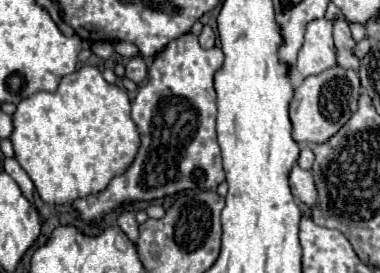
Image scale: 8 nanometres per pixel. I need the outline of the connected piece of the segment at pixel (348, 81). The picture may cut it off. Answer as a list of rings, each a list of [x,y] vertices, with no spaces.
[[[340,66],[330,68],[318,76],[308,76],[294,90],[294,98],[290,102],[290,120],[294,126],[292,138],[298,144],[324,144],[330,140],[356,112],[360,80],[358,72],[344,70]]]

